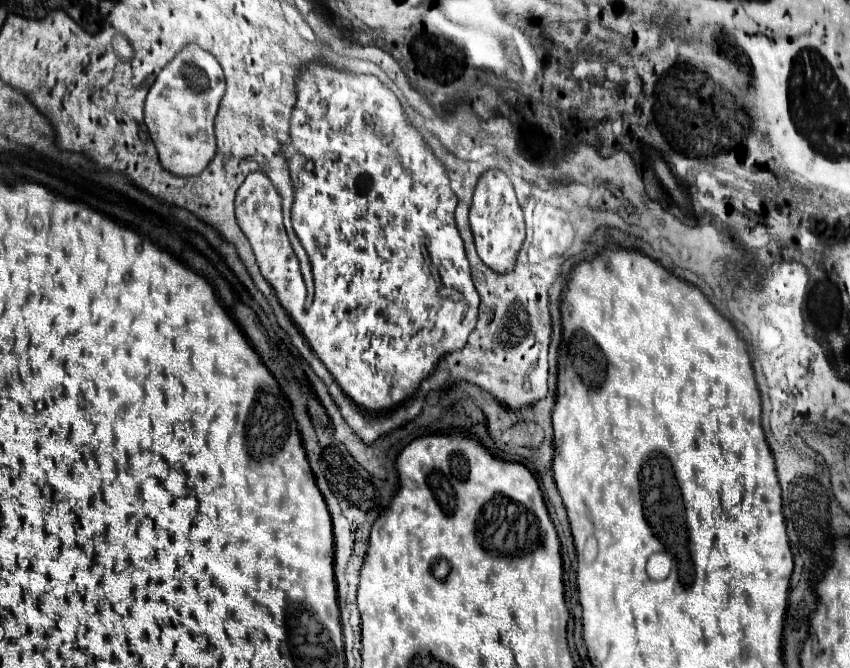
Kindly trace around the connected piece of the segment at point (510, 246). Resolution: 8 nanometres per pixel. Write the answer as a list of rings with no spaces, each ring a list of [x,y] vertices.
[[[492,168],[480,176],[478,186],[474,190],[474,204],[470,206],[470,226],[476,250],[480,252],[484,264],[494,268],[496,272],[512,270],[516,252],[524,242],[524,216],[516,200],[514,186],[500,168]]]

